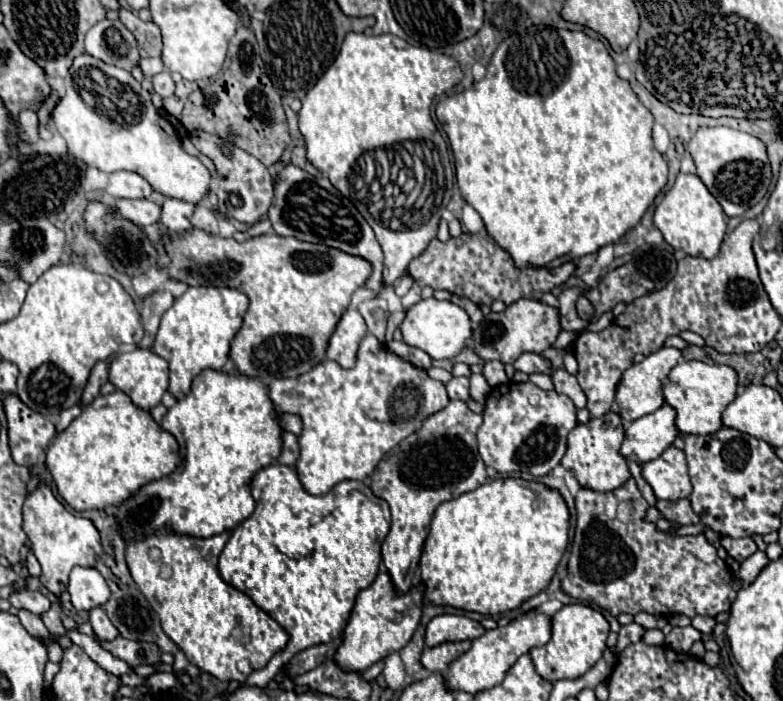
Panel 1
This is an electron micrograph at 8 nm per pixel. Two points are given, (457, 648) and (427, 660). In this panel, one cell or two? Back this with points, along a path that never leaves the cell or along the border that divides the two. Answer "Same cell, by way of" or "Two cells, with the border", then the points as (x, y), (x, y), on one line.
Same cell, by way of (443, 659)

